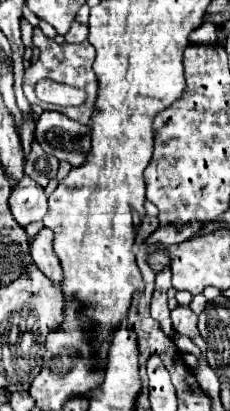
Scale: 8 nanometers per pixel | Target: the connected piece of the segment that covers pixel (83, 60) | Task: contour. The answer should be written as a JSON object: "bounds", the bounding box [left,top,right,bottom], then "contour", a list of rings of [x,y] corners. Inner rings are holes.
{"bounds":[23,28,97,124],"contour":[[[35,28],[33,30],[33,44],[35,48],[39,50],[39,58],[35,64],[31,64],[27,70],[25,70],[25,78],[23,78],[23,90],[25,90],[25,96],[31,104],[39,104],[41,108],[45,110],[61,110],[65,116],[81,122],[81,124],[89,124],[93,112],[95,112],[95,98],[97,98],[97,76],[93,72],[93,62],[95,62],[95,48],[89,44],[89,42],[81,42],[81,44],[57,44],[55,40],[47,38],[41,28]],[[41,78],[49,78],[49,80],[55,80],[55,82],[65,82],[73,88],[81,88],[87,92],[87,100],[83,106],[77,106],[77,108],[63,108],[63,106],[53,106],[53,104],[45,104],[45,102],[39,102],[37,96],[35,96],[35,84],[41,80]]]}

